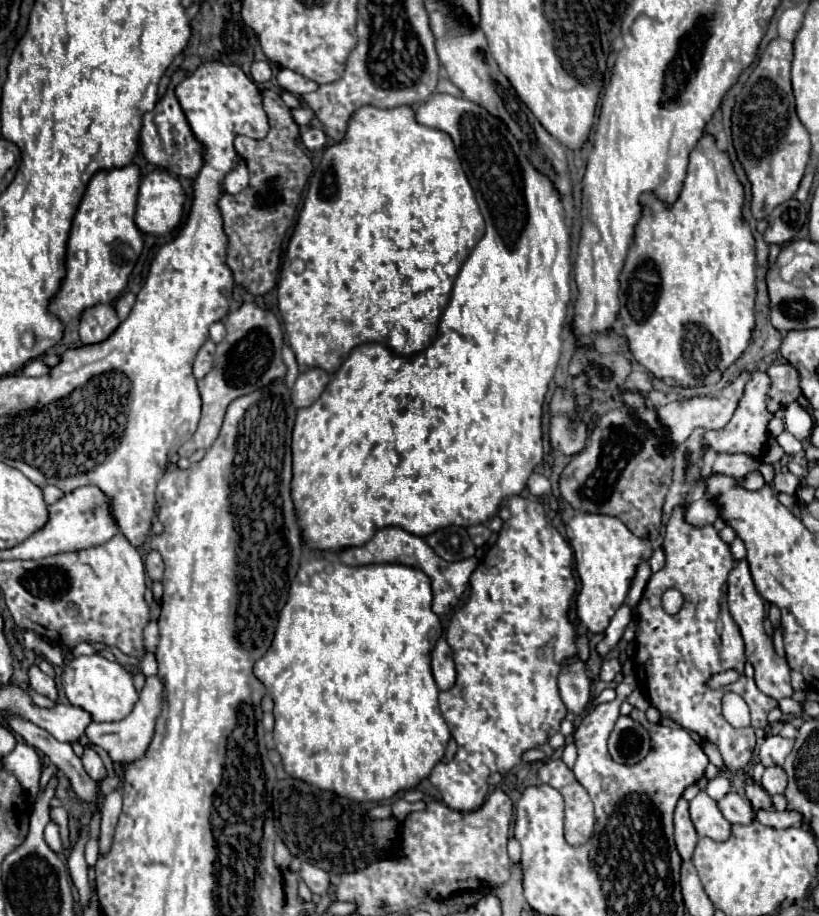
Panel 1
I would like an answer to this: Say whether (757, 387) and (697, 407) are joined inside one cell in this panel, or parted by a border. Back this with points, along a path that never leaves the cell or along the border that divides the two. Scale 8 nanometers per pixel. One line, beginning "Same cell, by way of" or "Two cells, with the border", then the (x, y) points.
Two cells, with the border (706, 430), (719, 430), (729, 423), (733, 418), (734, 412), (737, 410), (746, 384), (752, 379), (752, 376)

